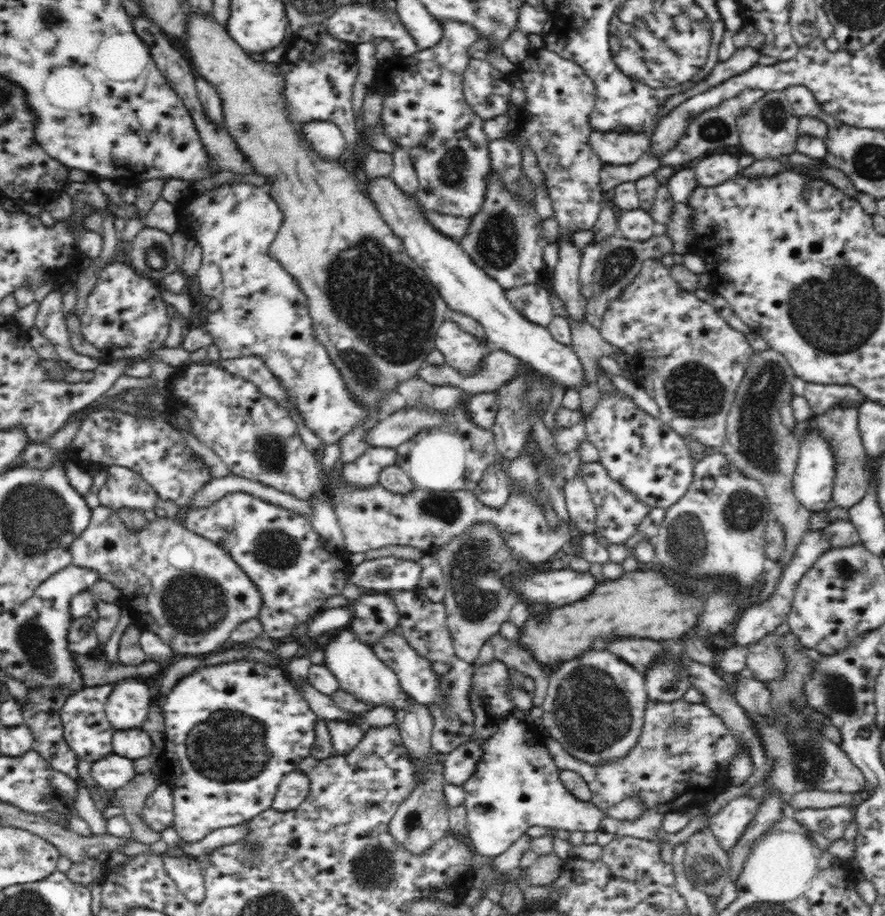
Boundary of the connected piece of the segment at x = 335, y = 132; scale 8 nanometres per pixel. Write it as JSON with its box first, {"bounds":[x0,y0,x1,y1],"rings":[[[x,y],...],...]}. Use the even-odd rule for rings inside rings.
{"bounds":[299,121,347,160],"rings":[[[310,121],[300,124],[299,130],[324,160],[338,160],[347,149],[343,132],[332,122]]]}

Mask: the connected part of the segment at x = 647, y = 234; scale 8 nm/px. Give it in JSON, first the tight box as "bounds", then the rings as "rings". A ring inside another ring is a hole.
{"bounds":[618,209,659,242],"rings":[[[644,209],[622,210],[618,217],[618,234],[628,240],[644,242],[654,236],[659,229],[655,221]]]}

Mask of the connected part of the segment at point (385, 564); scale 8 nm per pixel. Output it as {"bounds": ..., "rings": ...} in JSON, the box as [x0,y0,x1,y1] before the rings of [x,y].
{"bounds":[349,558,421,590],"rings":[[[400,558],[368,560],[353,568],[349,580],[356,586],[382,590],[414,590],[418,588],[421,567],[419,562]]]}

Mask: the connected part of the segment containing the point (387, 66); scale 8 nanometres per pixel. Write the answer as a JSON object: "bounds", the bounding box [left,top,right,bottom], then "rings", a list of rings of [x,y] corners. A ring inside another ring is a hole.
{"bounds":[373,19,490,219],"rings":[[[445,19],[441,22],[443,28],[442,40],[426,50],[418,50],[412,56],[396,54],[385,59],[377,67],[373,88],[384,88],[387,81],[390,92],[383,96],[381,123],[385,136],[391,138],[400,147],[408,151],[414,165],[419,182],[415,198],[425,210],[440,212],[442,215],[472,219],[479,214],[484,196],[486,196],[486,174],[490,172],[490,151],[488,140],[483,129],[484,119],[480,118],[466,102],[463,95],[463,78],[469,57],[468,48],[478,38],[478,29],[470,23]],[[457,132],[464,132],[466,137],[456,139]]]}

